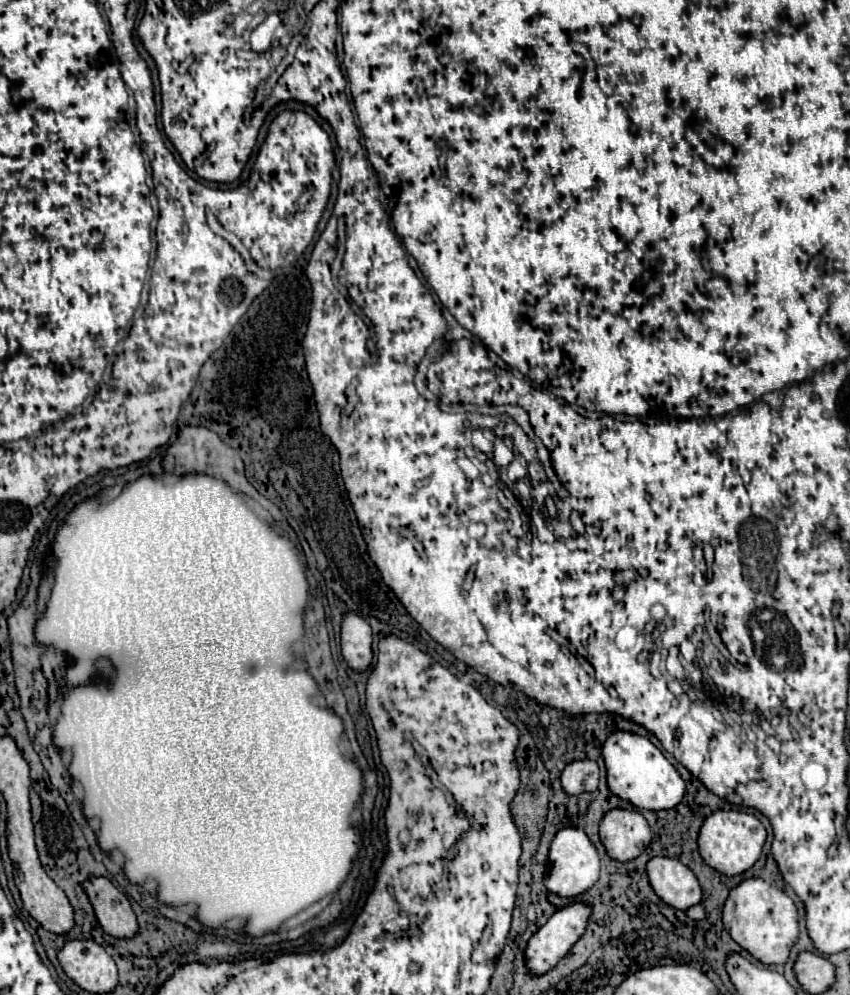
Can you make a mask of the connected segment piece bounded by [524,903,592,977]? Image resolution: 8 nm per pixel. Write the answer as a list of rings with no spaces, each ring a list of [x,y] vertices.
[[[572,903],[566,909],[556,911],[528,941],[526,951],[524,951],[524,961],[526,961],[526,969],[530,971],[530,975],[544,975],[550,969],[554,969],[558,965],[558,961],[570,951],[570,947],[582,937],[582,933],[586,931],[586,923],[590,917],[590,907],[584,903]]]

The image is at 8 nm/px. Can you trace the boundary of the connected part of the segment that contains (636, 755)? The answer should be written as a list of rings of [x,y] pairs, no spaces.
[[[612,731],[602,743],[602,757],[606,763],[608,789],[624,801],[630,801],[638,809],[672,809],[676,807],[686,791],[684,779],[672,767],[672,763],[662,755],[662,751],[650,743],[646,737],[628,731]]]

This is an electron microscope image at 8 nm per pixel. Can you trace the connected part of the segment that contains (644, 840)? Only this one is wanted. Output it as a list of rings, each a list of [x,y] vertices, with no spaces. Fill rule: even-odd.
[[[612,809],[600,821],[600,841],[608,857],[630,861],[638,857],[652,841],[650,827],[638,811]]]

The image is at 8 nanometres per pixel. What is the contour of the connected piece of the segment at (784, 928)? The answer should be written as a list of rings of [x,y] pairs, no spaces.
[[[744,879],[730,891],[722,911],[722,921],[730,937],[766,965],[786,963],[790,947],[798,937],[798,913],[794,901],[784,891],[762,879]]]

